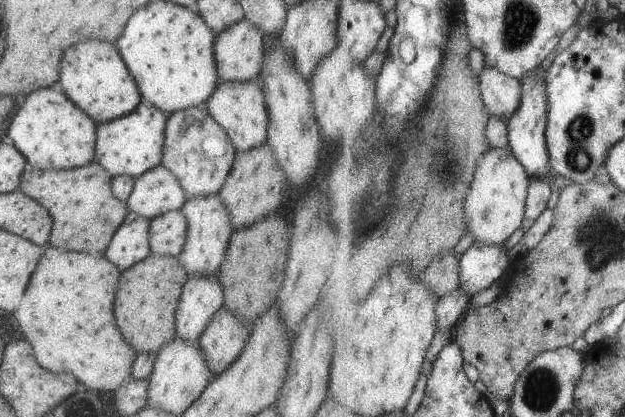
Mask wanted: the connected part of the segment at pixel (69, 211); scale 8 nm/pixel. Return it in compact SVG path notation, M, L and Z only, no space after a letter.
M96 161L67 170L40 171L26 165L18 188L47 209L52 219L48 243L62 251L104 253L128 212L128 205L111 192L111 175Z

